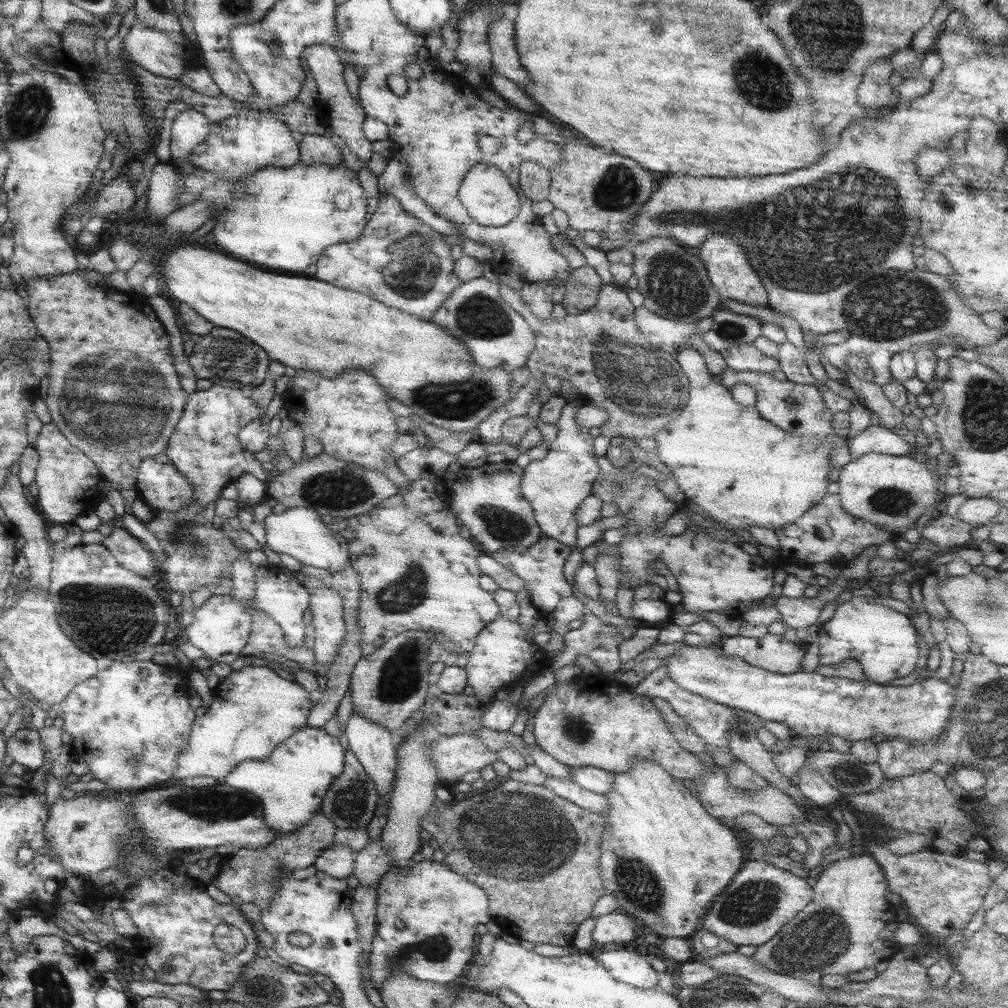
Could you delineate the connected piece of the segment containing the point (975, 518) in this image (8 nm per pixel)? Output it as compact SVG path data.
M994 497L972 498L958 508L958 520L975 527L992 524L992 520L1000 514L1004 503L995 501Z

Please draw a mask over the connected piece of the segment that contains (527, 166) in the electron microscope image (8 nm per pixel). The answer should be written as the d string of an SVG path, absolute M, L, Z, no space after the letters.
M526 161L519 166L519 188L523 198L546 200L551 186L551 172L544 165Z

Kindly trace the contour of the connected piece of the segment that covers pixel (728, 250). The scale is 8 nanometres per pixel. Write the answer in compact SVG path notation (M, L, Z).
M710 234L709 237L696 249L697 255L704 263L707 275L721 298L729 298L742 304L766 306L767 290L760 277L748 262L743 246L728 234Z

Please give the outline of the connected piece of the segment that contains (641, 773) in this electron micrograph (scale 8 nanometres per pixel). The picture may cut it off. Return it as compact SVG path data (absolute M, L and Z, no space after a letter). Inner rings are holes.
M639 760L637 764L633 764L633 768L625 772L612 772L613 780L612 790L604 794L604 798L608 800L608 811L602 816L607 820L603 832L601 842L601 857L599 858L600 874L606 890L614 894L619 902L618 912L630 915L634 920L642 920L645 926L652 928L653 932L663 938L690 938L698 930L702 930L702 921L707 914L708 906L713 904L720 893L731 884L731 880L736 876L743 864L742 848L736 837L736 830L724 825L720 820L713 818L711 814L701 805L700 800L694 798L688 788L685 787L683 781L678 781L671 774L668 774L659 764L653 760Z

